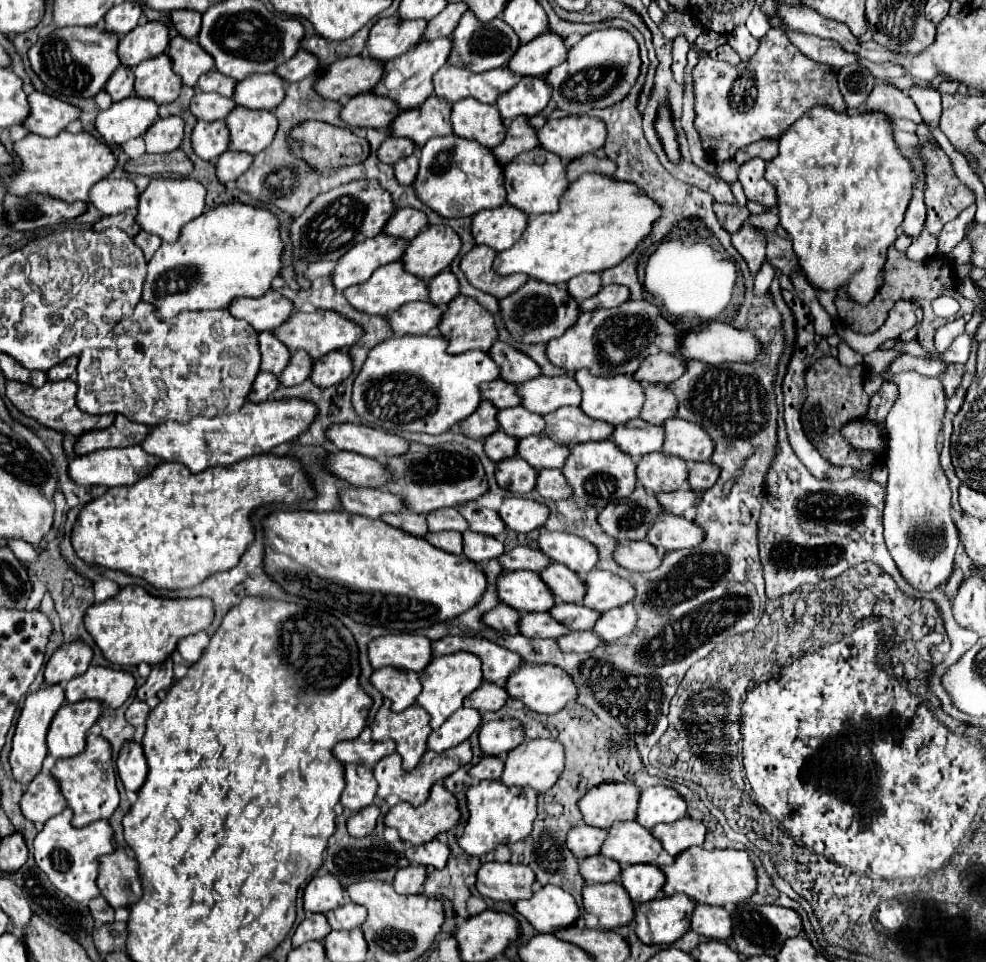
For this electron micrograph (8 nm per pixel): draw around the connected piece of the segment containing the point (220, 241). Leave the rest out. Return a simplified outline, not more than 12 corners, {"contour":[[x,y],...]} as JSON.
{"contour":[[222,203],[148,261],[162,319],[262,297],[280,219]]}

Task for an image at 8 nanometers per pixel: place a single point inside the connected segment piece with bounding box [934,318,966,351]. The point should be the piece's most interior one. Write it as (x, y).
(946, 334)

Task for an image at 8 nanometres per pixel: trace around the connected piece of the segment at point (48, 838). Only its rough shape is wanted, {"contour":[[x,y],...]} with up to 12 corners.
{"contour":[[64,809],[34,839],[36,865],[56,889],[98,897],[98,859],[114,851],[114,829],[82,829]]}

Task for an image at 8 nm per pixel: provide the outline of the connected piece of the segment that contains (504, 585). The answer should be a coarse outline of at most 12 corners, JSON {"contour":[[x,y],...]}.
{"contour":[[534,571],[498,579],[500,599],[524,613],[550,611],[554,595]]}

